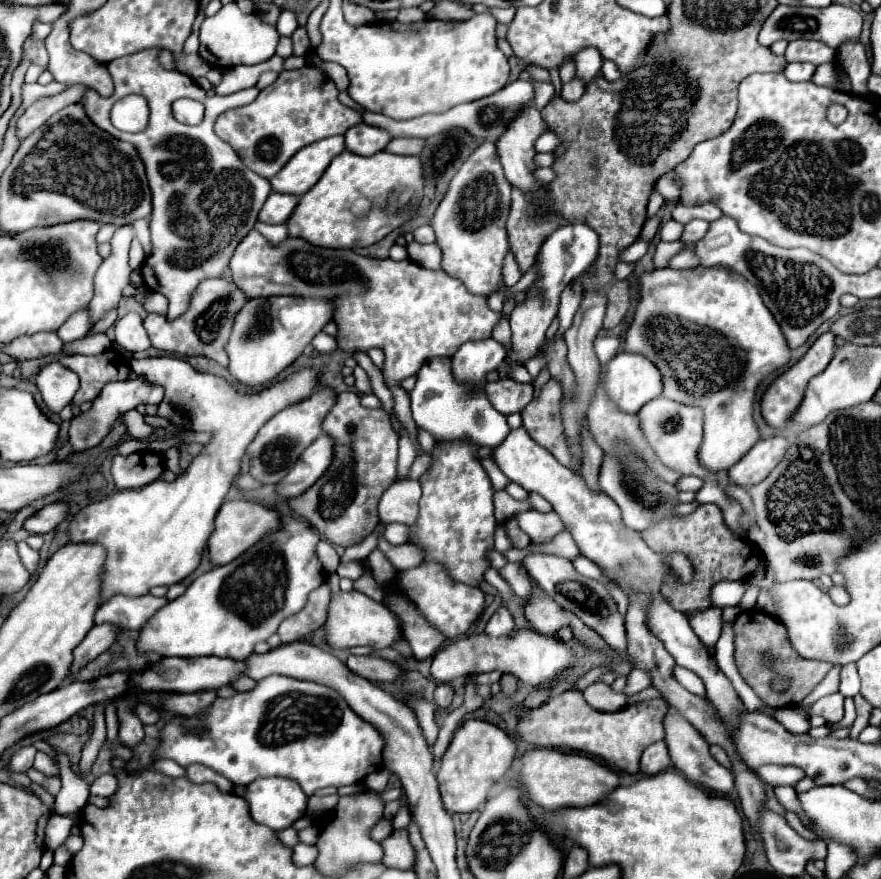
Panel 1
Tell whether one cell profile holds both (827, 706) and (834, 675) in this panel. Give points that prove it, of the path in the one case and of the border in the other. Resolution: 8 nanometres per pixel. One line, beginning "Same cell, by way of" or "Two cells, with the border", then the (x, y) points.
Two cells, with the border (800, 705), (802, 707), (806, 707), (825, 696), (829, 696), (839, 691)

